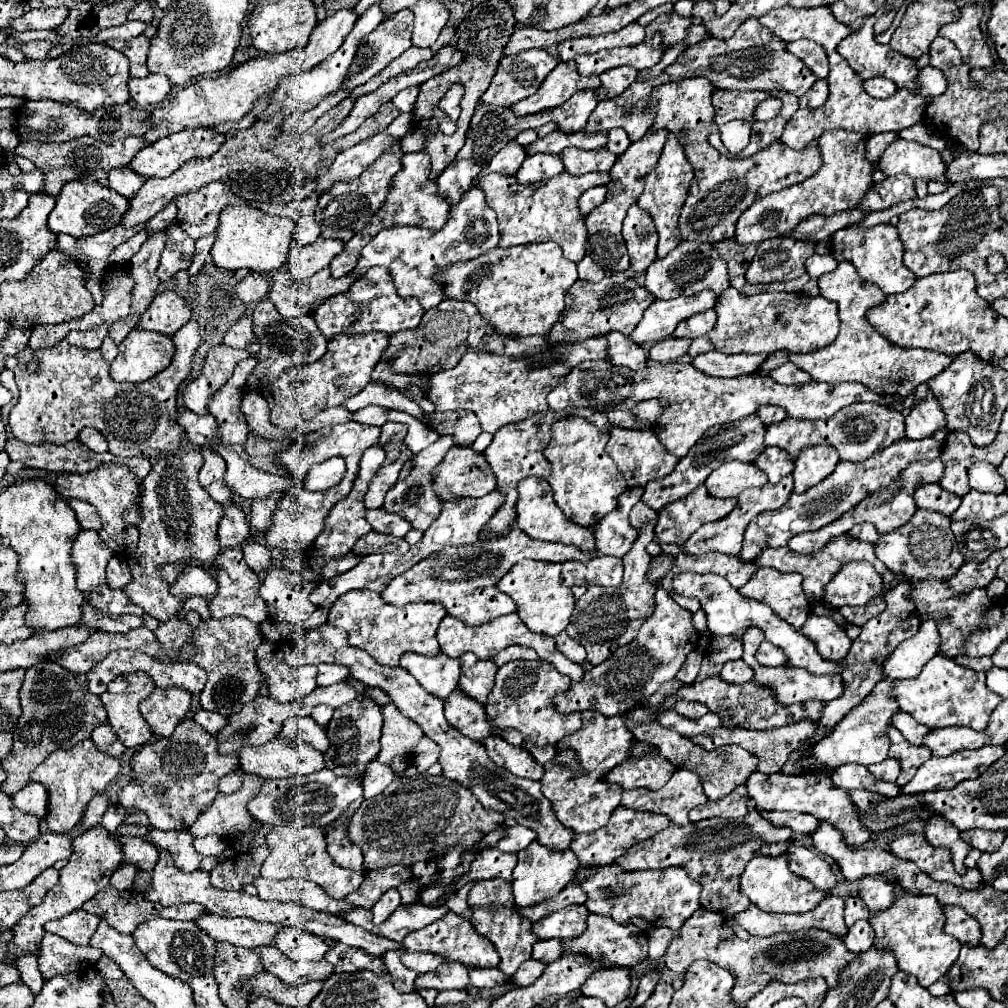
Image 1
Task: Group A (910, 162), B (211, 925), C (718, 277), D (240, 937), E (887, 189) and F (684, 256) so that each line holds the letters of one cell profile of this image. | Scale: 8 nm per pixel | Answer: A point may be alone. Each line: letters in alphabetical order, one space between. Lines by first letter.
A
B D
C F
E

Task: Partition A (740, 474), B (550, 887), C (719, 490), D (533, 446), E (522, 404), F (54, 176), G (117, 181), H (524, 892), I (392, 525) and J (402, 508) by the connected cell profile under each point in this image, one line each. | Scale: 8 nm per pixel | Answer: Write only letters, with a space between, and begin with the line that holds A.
A C
B H
D
E
F
G
I
J

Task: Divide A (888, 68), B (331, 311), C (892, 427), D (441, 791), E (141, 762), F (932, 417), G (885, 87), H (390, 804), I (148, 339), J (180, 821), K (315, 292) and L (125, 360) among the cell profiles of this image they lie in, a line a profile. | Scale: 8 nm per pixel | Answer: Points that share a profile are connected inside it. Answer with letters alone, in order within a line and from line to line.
A
B
C
D H
E J
F
G
I L
K

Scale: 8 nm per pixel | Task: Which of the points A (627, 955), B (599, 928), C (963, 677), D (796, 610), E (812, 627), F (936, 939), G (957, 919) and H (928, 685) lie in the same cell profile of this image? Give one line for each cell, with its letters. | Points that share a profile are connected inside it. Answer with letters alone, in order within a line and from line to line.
A B
C H
D
E
F
G

